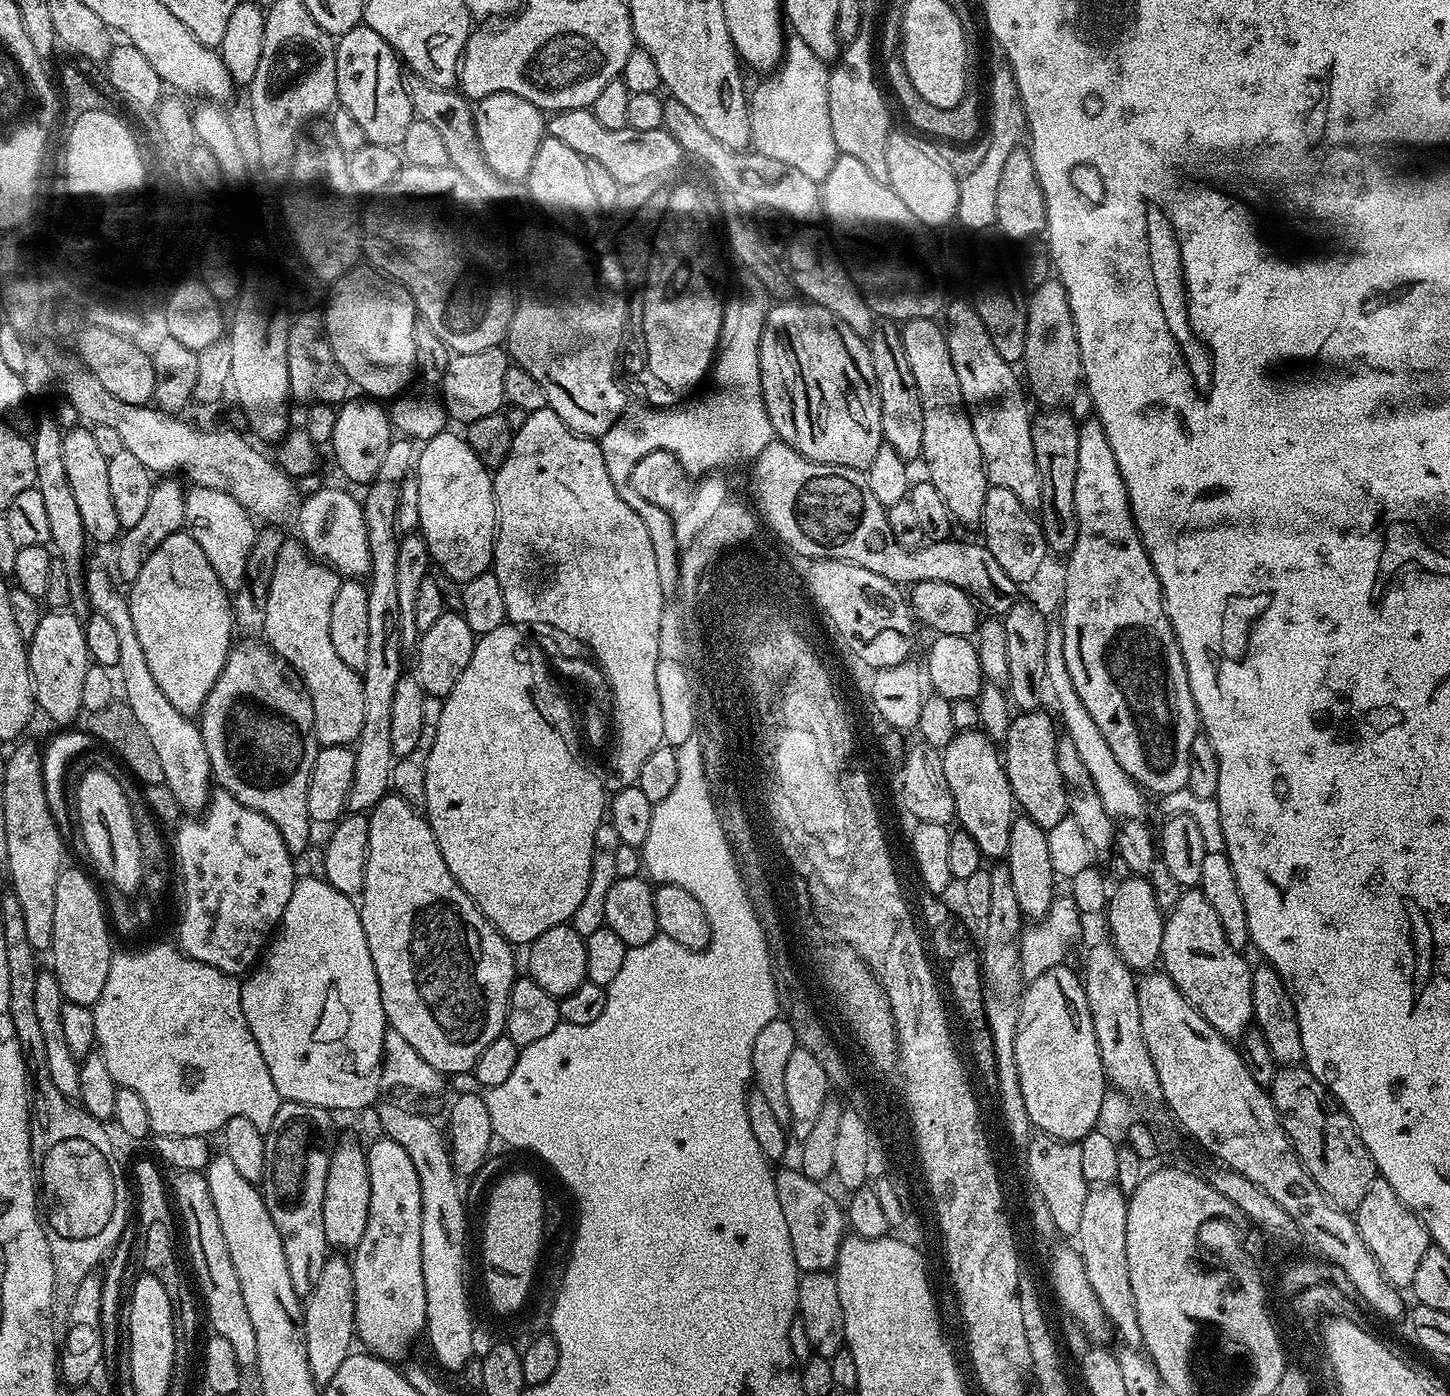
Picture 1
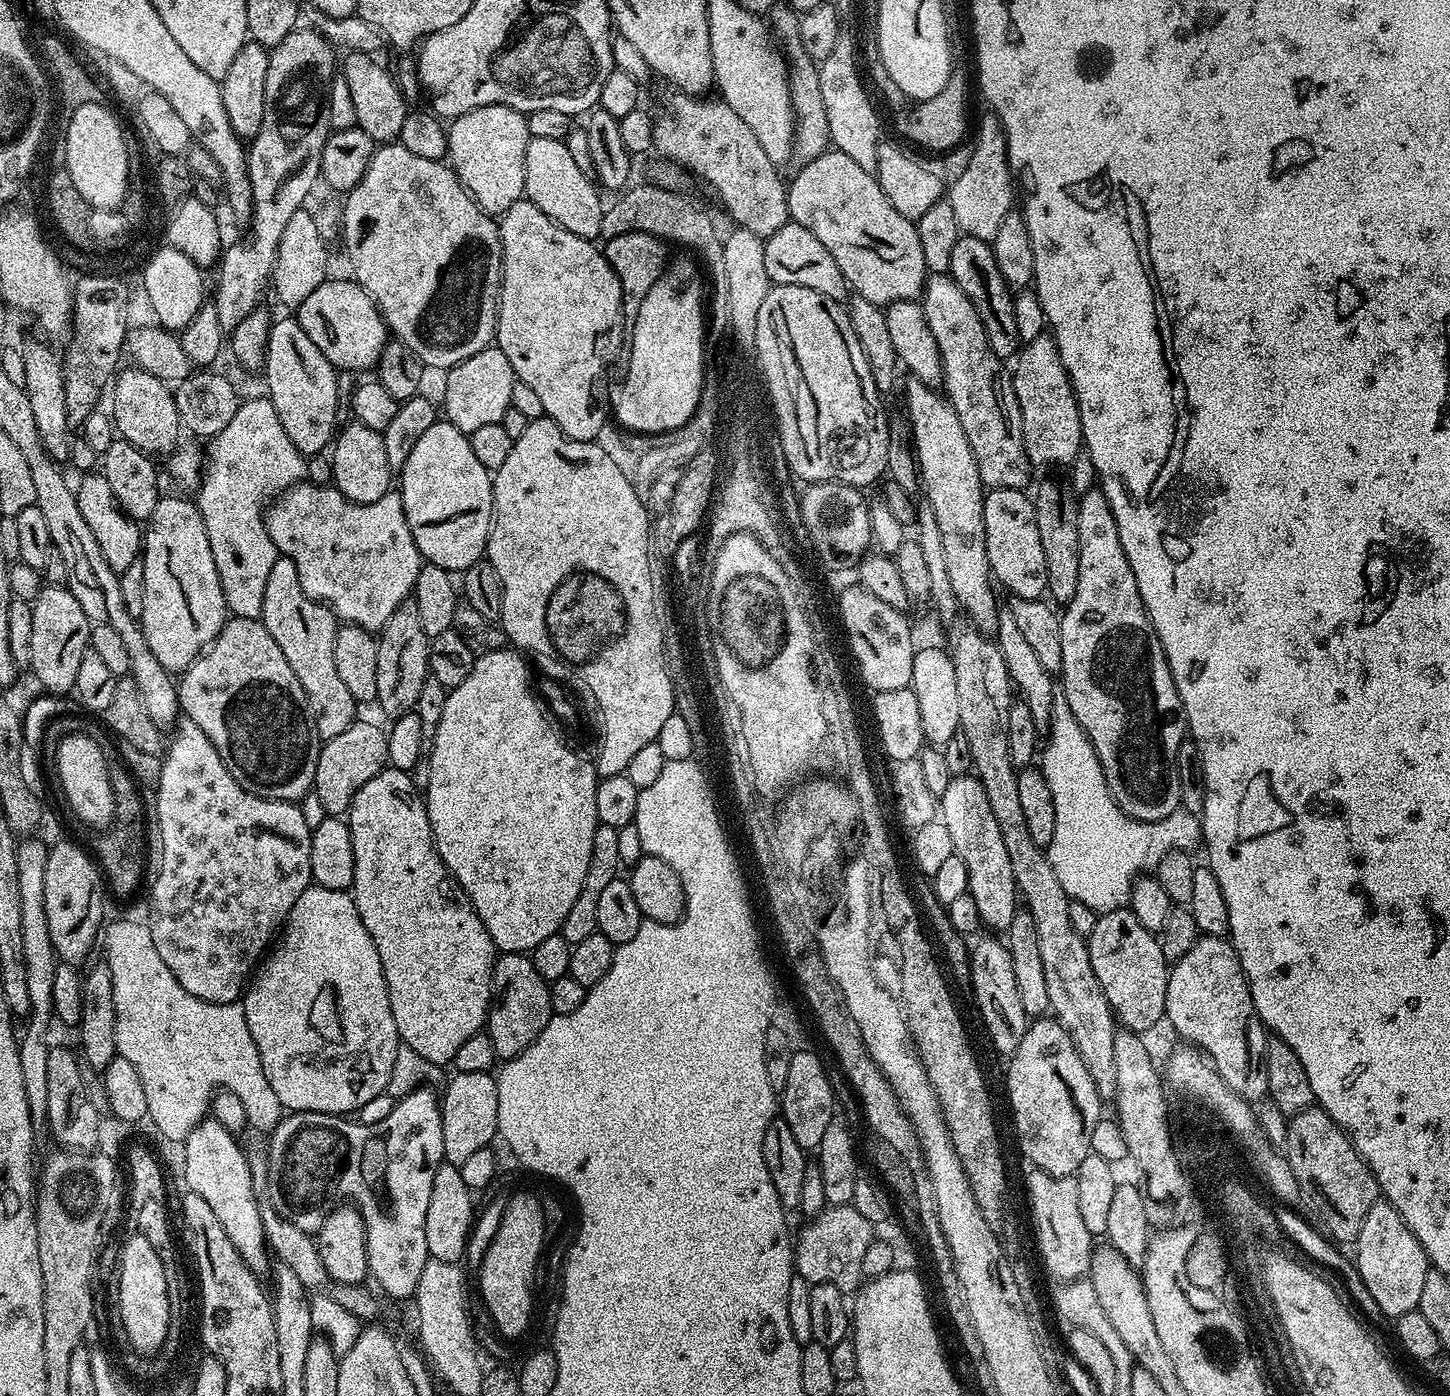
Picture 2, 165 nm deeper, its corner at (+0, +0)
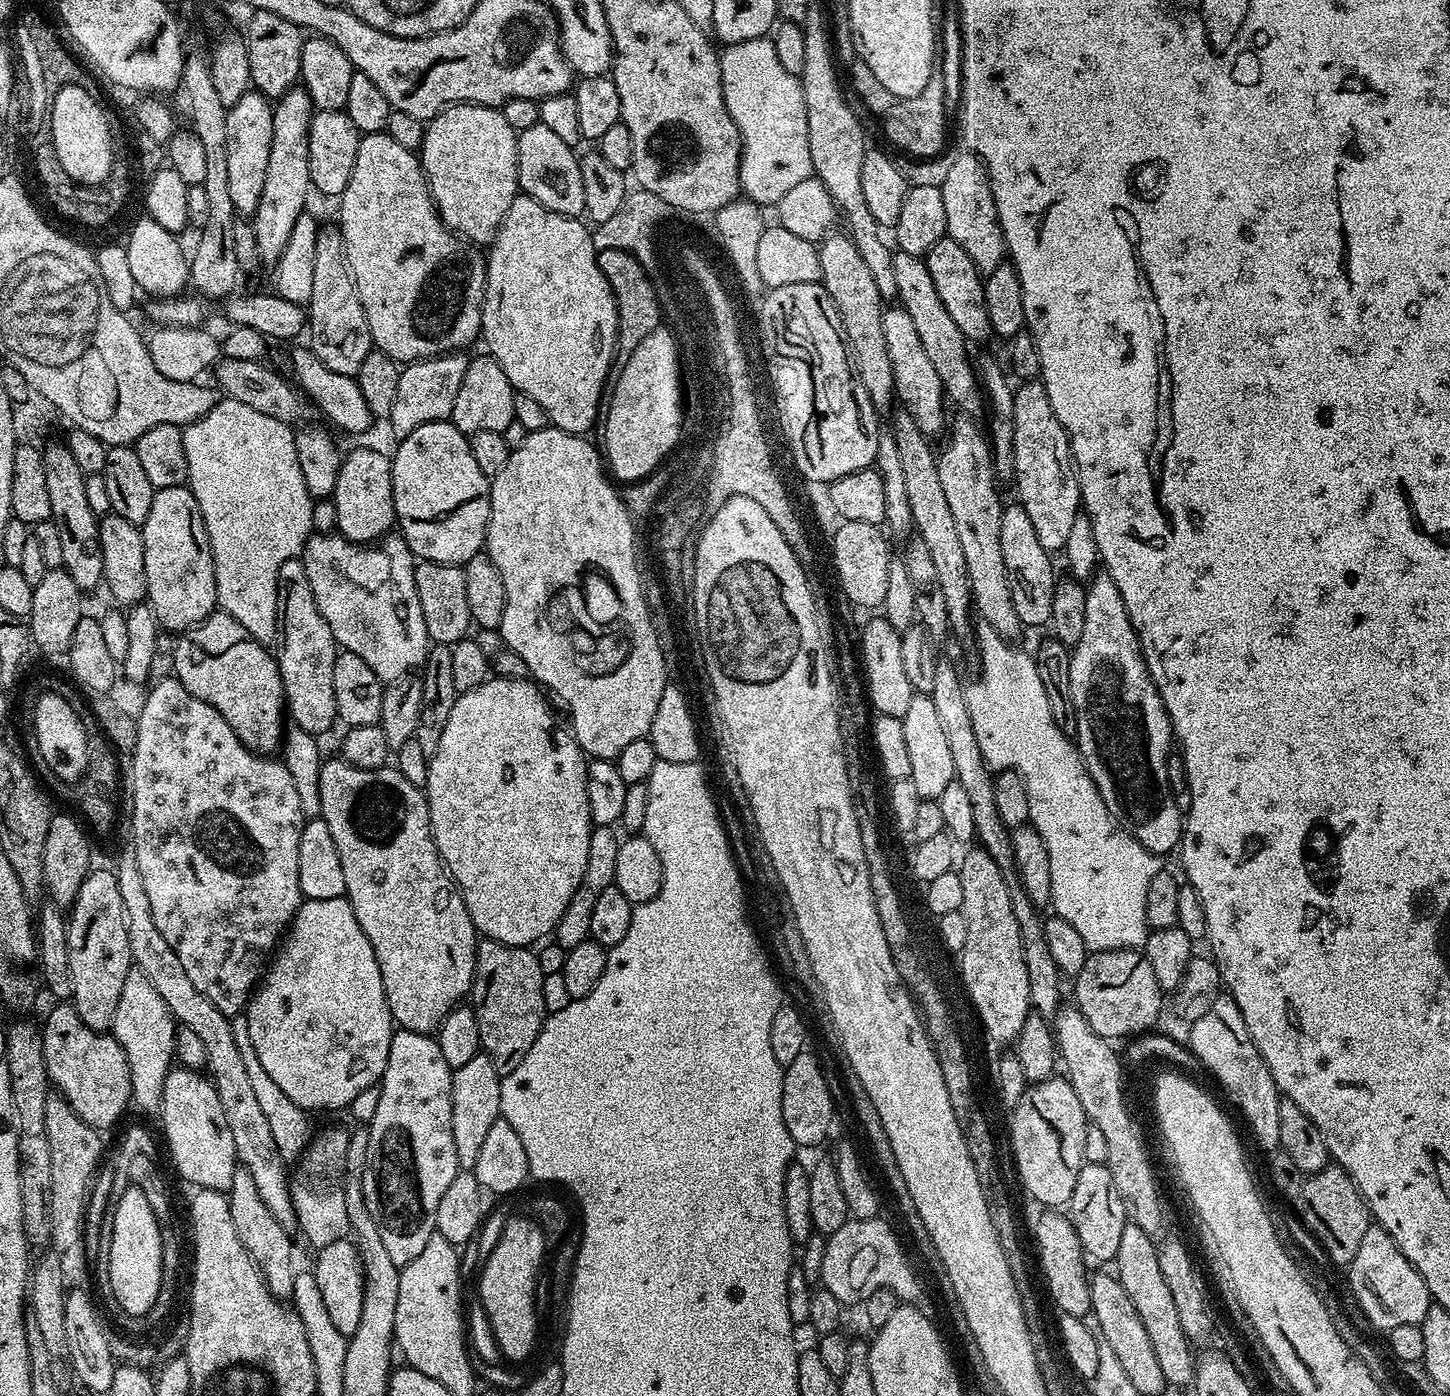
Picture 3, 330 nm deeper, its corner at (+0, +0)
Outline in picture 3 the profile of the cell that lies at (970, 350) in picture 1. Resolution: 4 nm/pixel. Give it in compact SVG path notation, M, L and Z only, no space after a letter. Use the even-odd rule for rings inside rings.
M897 251L892 257L894 262L894 278L898 285L896 295L899 307L910 314L918 334L922 337L922 346L926 350L934 370L938 370L938 378L942 378L947 399L960 407L964 414L976 414L985 407L986 400L982 395L982 385L977 365L968 357L969 341L965 340L962 330L950 318L946 306L942 306L942 298L938 298L938 290L934 290L934 282L930 282L930 274L926 270L923 259L914 254Z

